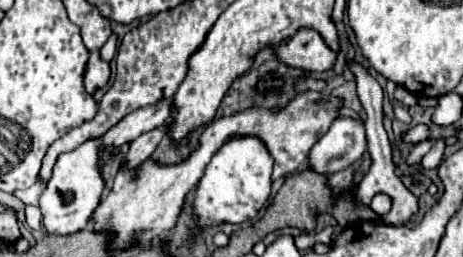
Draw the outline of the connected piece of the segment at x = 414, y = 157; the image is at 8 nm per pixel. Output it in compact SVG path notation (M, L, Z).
M424 141L424 143L418 143L410 153L408 153L408 157L406 157L406 163L408 165L420 165L420 159L424 157L424 153L428 153L430 151L430 147L434 145L436 141Z

